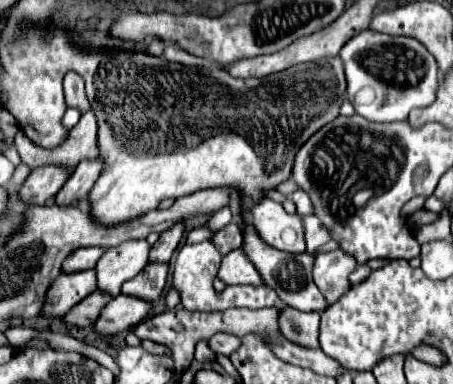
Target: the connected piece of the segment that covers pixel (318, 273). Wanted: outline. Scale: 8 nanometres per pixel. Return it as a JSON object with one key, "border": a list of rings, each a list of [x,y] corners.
{"border":[[[343,249],[319,253],[315,257],[315,267],[313,267],[313,279],[327,299],[327,305],[337,303],[345,291],[349,291],[349,275],[355,271],[357,261],[349,257]]]}

